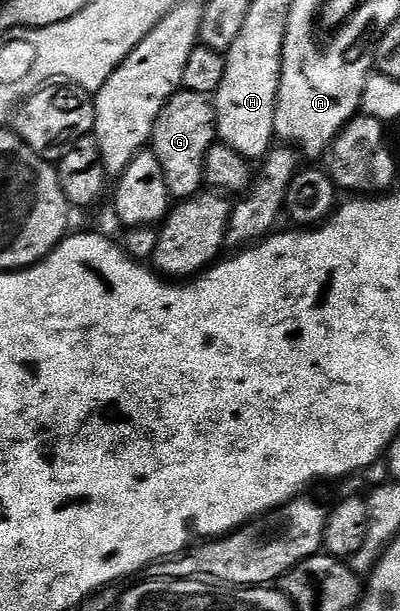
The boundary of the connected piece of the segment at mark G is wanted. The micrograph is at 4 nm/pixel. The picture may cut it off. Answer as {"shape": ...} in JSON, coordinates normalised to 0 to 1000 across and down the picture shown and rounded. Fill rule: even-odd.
{"shape":[[[448,146],[430,155],[410,182],[400,182],[400,195],[390,195],[373,242],[390,254],[390,260],[400,260],[410,300],[428,324],[463,326],[508,314],[510,260],[525,242],[540,236],[543,216],[545,203],[528,160],[490,155],[490,149]]]}

